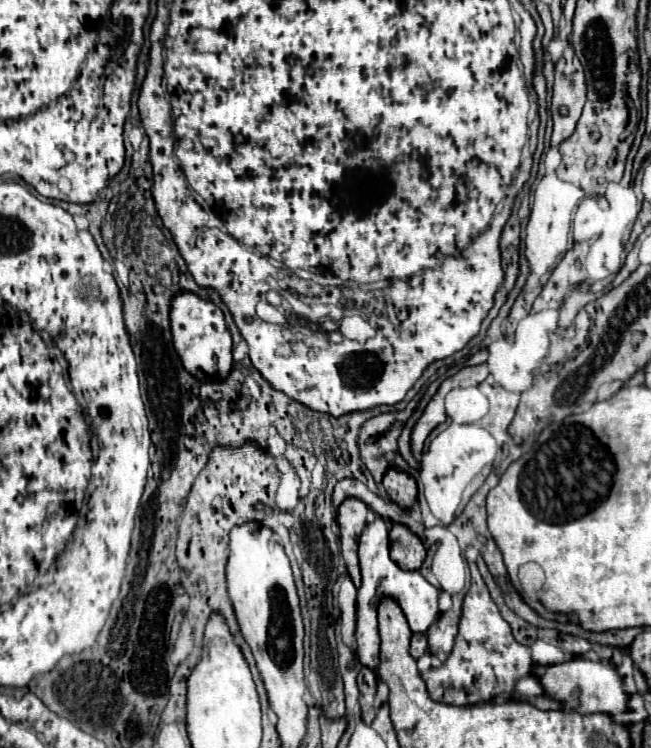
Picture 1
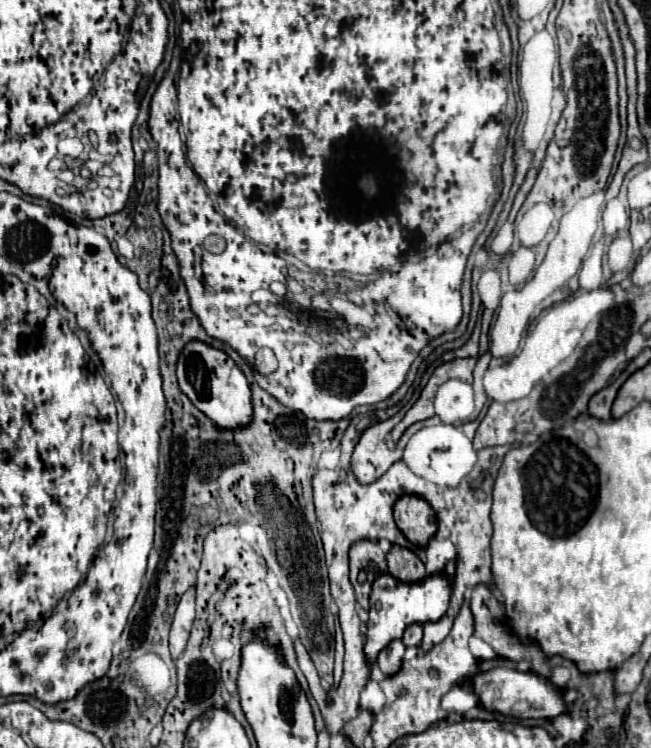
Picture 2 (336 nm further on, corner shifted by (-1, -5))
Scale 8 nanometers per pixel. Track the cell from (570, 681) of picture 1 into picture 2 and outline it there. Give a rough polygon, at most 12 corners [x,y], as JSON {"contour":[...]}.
{"contour":[[498,666],[472,678],[486,710],[556,718],[564,694],[536,672]]}

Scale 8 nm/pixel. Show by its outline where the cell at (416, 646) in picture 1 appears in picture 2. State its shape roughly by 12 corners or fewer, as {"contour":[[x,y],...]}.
{"contour":[[422,624],[406,628],[402,642],[406,646],[420,646]]}

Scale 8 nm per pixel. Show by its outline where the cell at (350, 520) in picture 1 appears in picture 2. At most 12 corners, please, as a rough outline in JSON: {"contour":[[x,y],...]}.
{"contour":[[376,540],[350,548],[350,582],[358,604],[368,610],[370,586],[386,572]]}

